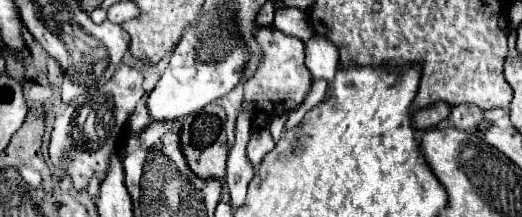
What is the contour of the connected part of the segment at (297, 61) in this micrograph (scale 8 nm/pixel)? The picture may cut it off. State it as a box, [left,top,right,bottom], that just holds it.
[244,28,314,116]

